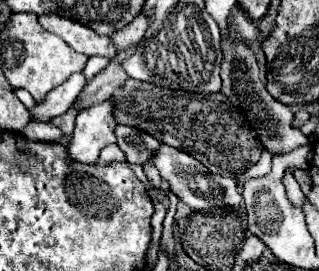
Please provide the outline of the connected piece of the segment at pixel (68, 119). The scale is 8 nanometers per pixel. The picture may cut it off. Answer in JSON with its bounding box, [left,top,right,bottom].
[50,110,78,146]

